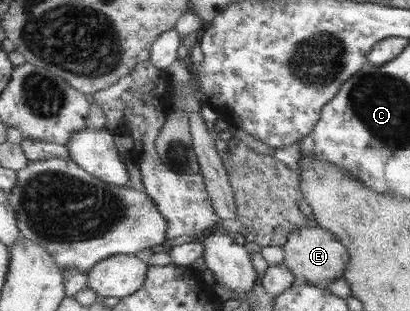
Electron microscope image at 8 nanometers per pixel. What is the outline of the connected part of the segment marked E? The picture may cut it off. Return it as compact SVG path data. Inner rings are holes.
M307 227L294 230L289 237L285 249L285 264L294 273L297 280L306 281L313 285L334 281L344 278L346 265L350 263L349 248L334 235L334 232L320 227Z

